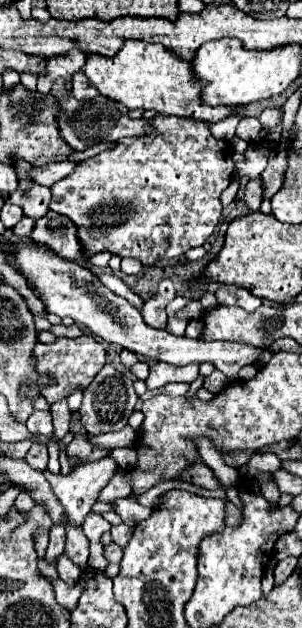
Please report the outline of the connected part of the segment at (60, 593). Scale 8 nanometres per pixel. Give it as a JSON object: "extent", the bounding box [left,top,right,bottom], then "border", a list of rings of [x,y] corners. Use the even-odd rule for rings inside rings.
{"extent":[54,580,84,612],"border":[[[78,580],[74,586],[70,588],[64,588],[64,582],[54,582],[54,592],[56,592],[56,600],[62,608],[66,608],[68,612],[72,612],[78,604],[78,598],[80,598],[80,592],[84,592],[82,588],[82,580]]]}

